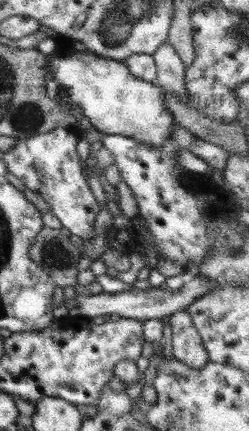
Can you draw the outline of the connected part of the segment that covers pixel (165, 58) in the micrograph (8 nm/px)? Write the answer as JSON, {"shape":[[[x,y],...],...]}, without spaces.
{"shape":[[[166,41],[156,49],[152,55],[153,61],[157,67],[157,76],[154,84],[168,91],[173,91],[179,101],[190,105],[189,93],[185,86],[186,66],[182,65],[180,57],[176,55],[174,47]]]}

